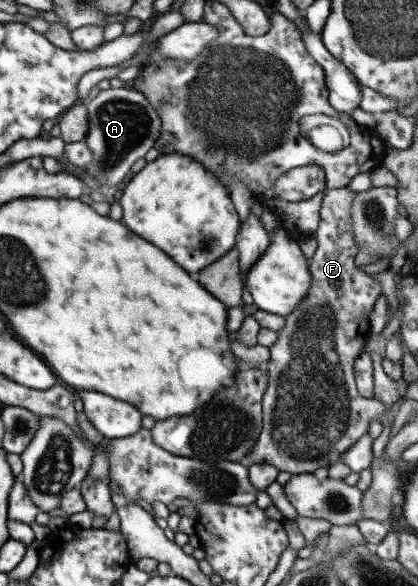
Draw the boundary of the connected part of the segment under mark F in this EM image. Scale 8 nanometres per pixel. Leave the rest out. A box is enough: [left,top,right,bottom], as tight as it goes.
[240,187,390,474]

